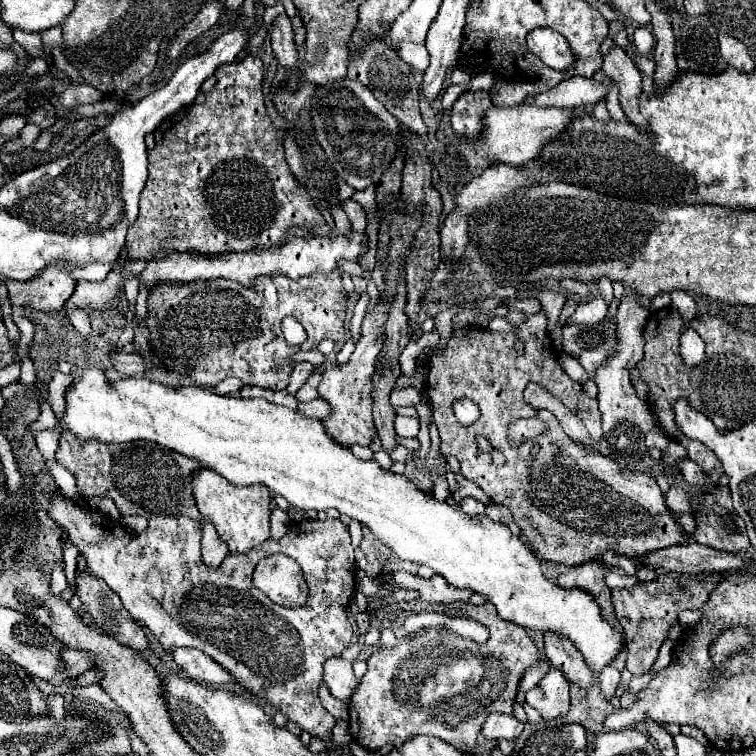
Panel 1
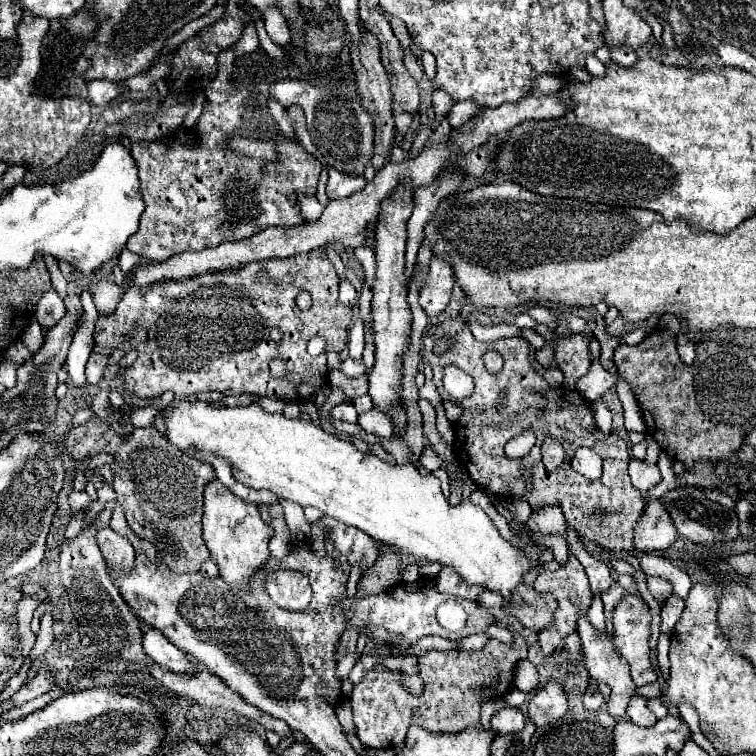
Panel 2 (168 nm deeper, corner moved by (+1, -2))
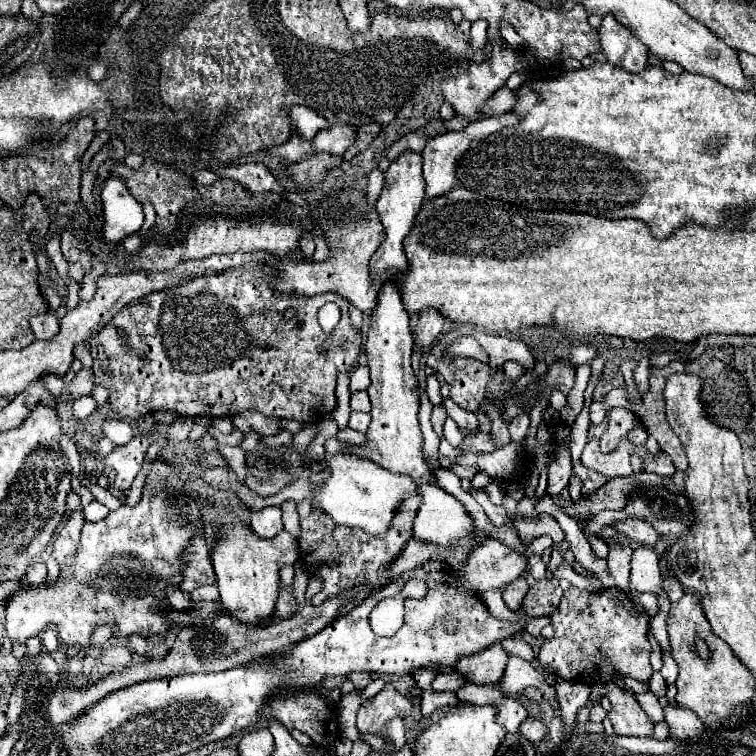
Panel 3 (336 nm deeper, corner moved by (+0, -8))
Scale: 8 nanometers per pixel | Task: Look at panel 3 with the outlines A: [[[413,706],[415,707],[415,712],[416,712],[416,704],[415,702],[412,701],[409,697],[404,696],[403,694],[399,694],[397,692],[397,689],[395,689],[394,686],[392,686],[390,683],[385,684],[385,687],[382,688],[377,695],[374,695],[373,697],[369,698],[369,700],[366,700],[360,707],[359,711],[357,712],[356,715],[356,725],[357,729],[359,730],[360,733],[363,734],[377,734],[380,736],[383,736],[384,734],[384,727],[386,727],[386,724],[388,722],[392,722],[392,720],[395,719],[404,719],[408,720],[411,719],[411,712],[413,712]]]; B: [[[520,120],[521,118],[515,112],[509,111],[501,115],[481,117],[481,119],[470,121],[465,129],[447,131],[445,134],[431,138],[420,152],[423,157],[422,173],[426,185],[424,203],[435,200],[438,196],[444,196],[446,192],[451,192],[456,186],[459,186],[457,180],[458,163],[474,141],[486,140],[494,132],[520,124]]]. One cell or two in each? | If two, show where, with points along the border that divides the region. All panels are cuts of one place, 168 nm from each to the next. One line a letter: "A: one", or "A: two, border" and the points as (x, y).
A: one
B: one

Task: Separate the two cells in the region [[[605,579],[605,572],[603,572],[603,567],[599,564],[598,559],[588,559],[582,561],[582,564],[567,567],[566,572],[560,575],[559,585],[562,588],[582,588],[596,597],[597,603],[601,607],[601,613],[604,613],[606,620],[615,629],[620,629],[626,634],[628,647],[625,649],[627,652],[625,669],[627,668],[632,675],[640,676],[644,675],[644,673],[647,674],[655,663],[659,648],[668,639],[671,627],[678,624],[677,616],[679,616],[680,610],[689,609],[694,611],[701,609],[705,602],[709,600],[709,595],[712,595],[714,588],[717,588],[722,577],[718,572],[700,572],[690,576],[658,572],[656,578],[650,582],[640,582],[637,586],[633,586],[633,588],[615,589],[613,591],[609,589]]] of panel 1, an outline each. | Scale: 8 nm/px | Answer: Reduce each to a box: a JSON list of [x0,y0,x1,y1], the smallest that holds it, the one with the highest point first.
[[559,559,622,630],[613,572,721,676]]

